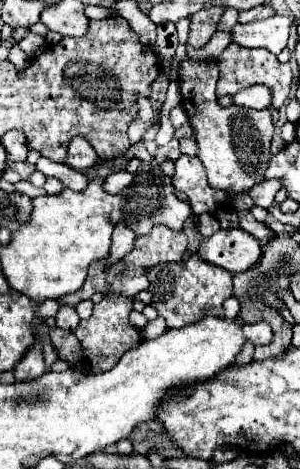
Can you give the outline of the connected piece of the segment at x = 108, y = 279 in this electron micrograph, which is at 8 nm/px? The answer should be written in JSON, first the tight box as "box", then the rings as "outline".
{"box":[58,225,188,307],"outline":[[[156,225],[150,229],[150,233],[146,235],[138,235],[136,243],[130,253],[126,257],[122,257],[120,261],[114,265],[108,265],[106,259],[98,259],[92,263],[92,267],[88,269],[88,279],[84,283],[84,287],[72,295],[64,295],[58,303],[60,305],[70,305],[76,307],[80,301],[90,299],[94,293],[116,293],[129,297],[136,297],[140,291],[148,289],[148,271],[160,263],[176,263],[182,261],[182,255],[188,247],[186,235],[184,231],[172,231],[164,225]]]}

